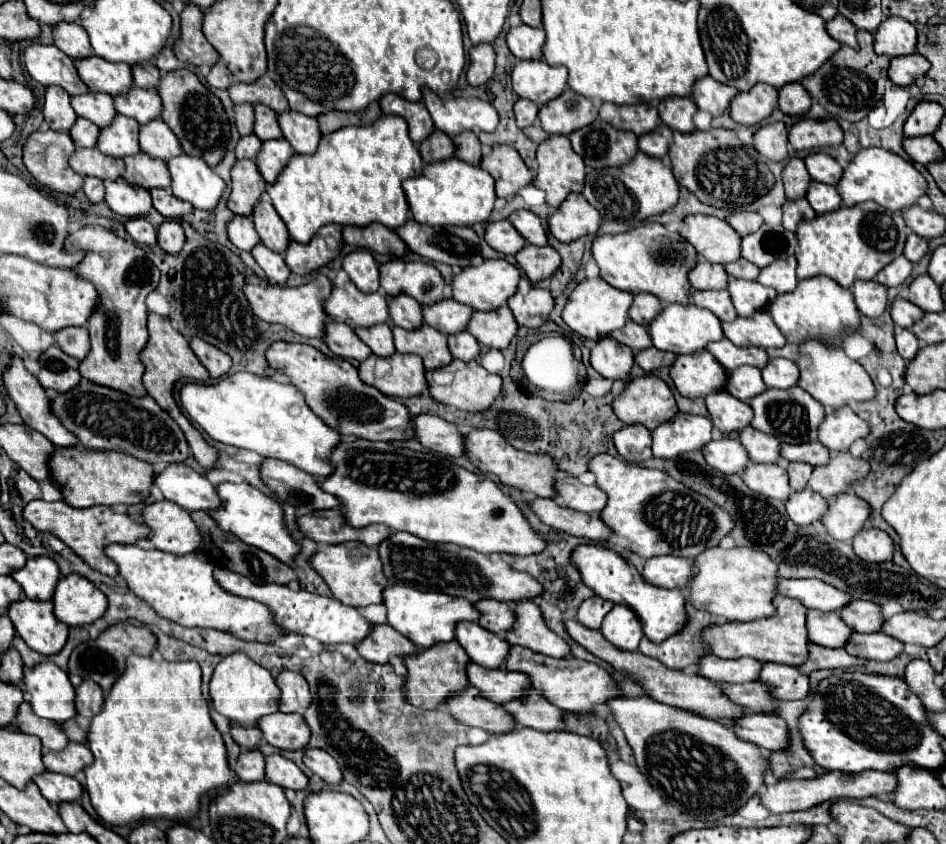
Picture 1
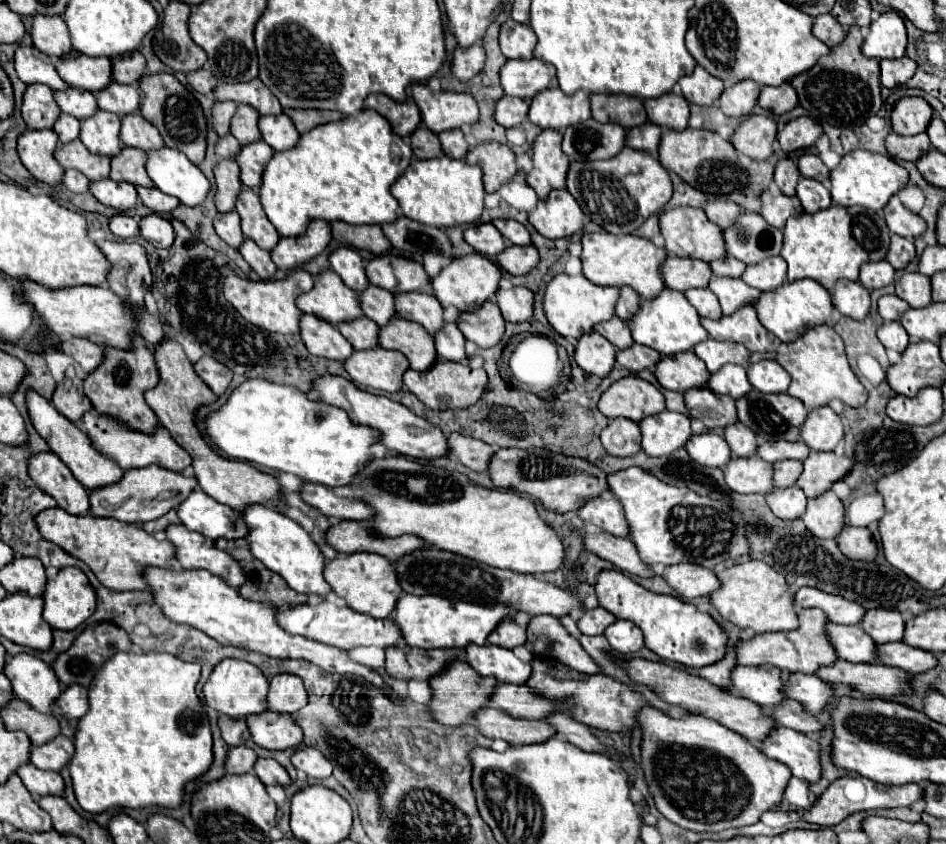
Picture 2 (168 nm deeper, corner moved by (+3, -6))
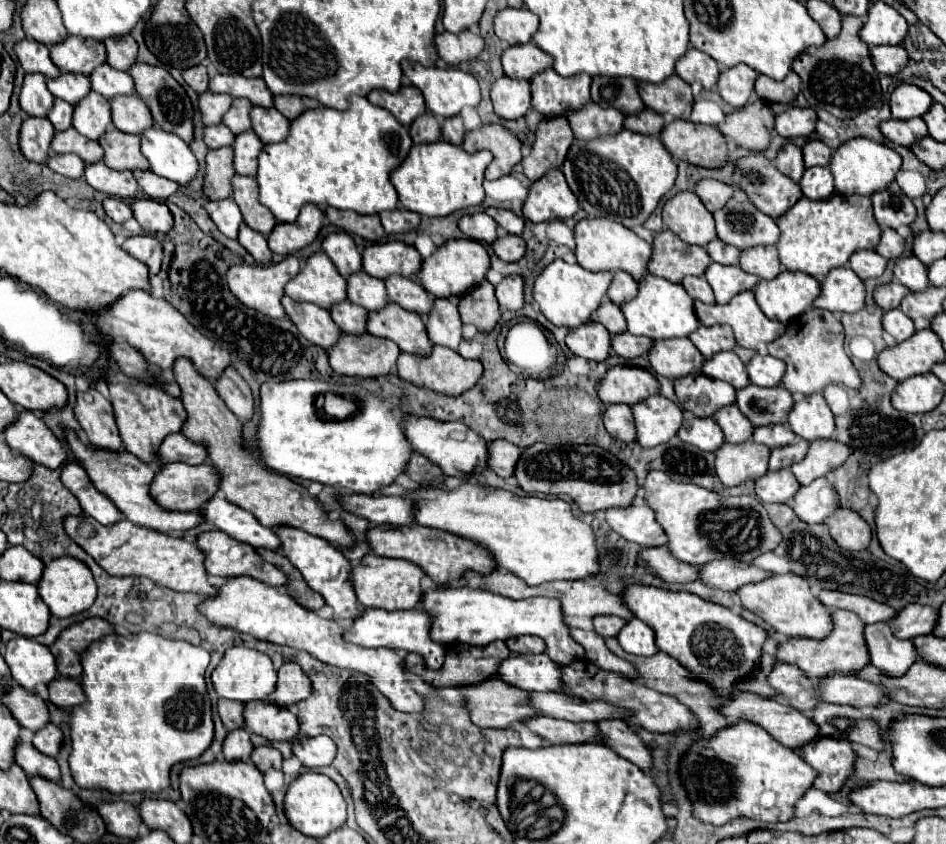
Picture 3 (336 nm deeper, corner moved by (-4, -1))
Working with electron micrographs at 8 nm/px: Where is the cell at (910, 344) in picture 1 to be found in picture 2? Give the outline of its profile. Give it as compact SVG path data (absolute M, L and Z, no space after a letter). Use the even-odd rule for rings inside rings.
M898 321L884 323L884 325L878 329L878 339L882 341L884 347L896 349L898 353L902 353L902 351L908 347L908 343L910 343L908 333L902 329L902 325L900 325Z

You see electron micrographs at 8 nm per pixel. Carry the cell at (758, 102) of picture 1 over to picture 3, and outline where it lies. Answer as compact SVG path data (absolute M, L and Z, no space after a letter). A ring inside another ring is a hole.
M739 64L735 68L723 70L721 80L717 82L717 92L733 108L743 108L753 92L753 84L757 76L759 74L747 64Z

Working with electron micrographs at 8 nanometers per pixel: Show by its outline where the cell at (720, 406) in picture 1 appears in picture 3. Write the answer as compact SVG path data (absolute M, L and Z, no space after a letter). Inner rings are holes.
M705 374L675 380L675 392L683 410L693 412L697 418L709 418L719 408L733 406L737 400L737 390L731 384L709 380Z

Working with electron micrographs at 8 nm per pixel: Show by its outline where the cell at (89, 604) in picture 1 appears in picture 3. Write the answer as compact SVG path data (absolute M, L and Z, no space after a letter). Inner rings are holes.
M69 556L47 564L37 588L39 588L39 596L49 606L49 610L55 618L69 618L73 614L79 614L79 612L87 610L97 598L97 584L93 580L91 570L81 560L73 560Z

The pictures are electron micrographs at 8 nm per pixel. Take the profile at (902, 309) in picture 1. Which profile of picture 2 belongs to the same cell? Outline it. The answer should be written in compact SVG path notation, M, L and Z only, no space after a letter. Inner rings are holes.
M882 295L878 299L878 313L886 323L898 321L906 309L908 309L908 303L902 301L898 295Z

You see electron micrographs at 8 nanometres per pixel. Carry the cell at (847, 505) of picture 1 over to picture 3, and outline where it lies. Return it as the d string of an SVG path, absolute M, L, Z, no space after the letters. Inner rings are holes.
M817 478L813 484L801 486L791 506L807 524L821 524L839 510L839 494L827 478Z

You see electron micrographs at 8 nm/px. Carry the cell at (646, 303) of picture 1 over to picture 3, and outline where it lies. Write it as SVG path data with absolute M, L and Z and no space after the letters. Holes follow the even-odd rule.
M615 272L613 284L609 286L607 296L613 304L623 306L623 304L627 304L629 300L633 300L637 296L637 290L639 290L639 284L627 272Z

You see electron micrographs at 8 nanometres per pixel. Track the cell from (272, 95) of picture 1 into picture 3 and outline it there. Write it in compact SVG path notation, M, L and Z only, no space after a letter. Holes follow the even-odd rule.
M217 74L209 80L211 92L231 94L233 98L247 98L255 106L271 108L273 106L273 92L267 88L263 78L245 78L245 76L225 76Z

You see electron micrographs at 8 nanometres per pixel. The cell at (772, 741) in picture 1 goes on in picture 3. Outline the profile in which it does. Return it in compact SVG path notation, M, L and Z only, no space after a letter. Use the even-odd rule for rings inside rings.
M819 736L813 742L801 746L799 754L813 770L817 770L817 778L813 786L823 792L841 790L845 778L853 770L855 752L849 746L849 742L841 738Z

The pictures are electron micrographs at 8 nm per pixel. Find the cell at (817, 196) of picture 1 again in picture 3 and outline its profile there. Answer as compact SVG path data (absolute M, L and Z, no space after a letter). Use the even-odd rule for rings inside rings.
M807 168L801 178L801 190L809 200L827 200L833 196L833 174L829 168Z

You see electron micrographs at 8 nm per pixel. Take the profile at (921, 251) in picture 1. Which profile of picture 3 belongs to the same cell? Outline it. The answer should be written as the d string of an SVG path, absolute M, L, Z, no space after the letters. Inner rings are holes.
M883 228L881 244L877 246L877 252L887 260L897 260L905 252L905 240L893 228Z

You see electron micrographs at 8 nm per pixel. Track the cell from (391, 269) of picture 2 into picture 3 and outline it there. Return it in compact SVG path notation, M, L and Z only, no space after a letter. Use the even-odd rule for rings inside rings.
M377 242L367 246L363 252L363 270L369 276L381 280L393 274L417 278L421 266L423 266L421 254L405 242Z

